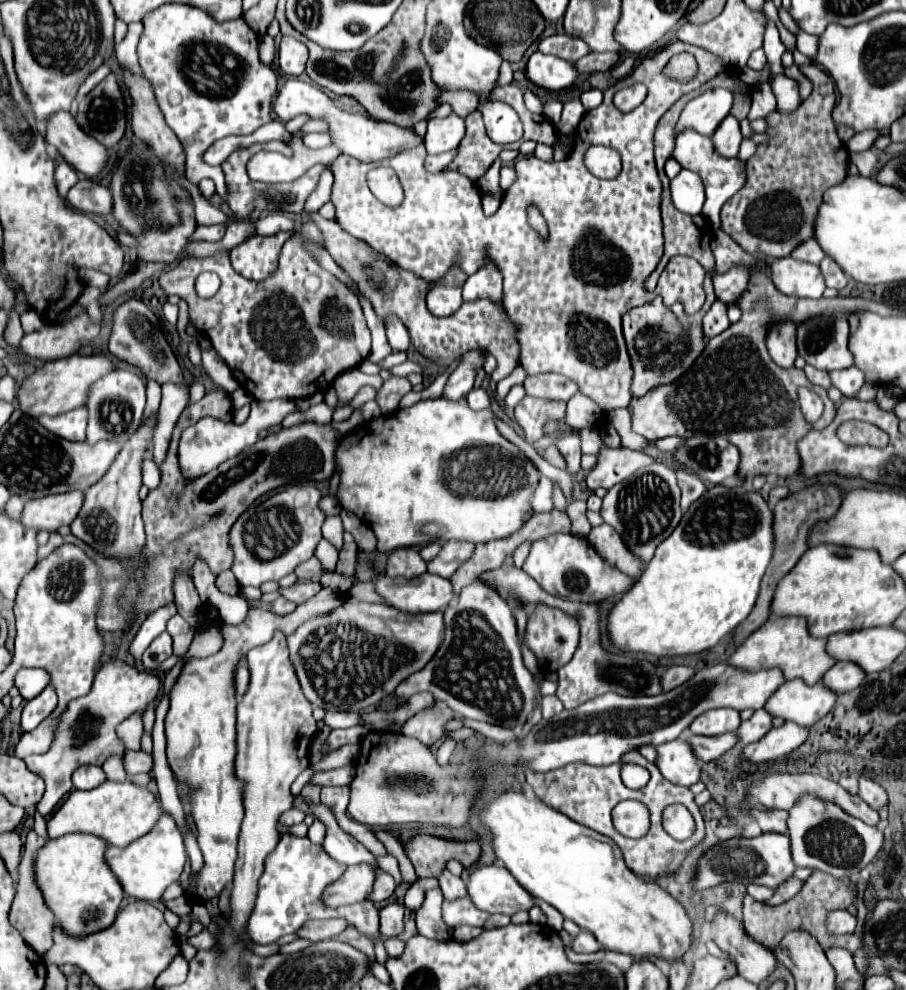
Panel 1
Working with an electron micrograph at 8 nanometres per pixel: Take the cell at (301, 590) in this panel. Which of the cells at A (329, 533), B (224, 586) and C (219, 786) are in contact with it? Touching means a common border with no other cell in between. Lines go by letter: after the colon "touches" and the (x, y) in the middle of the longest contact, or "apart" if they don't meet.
A: apart
B: apart
C: touches (311, 598)

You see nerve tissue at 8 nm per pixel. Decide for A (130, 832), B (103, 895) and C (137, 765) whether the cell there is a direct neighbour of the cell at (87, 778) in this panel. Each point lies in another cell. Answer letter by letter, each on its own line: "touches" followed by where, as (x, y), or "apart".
A: touches (91, 788)
B: apart
C: apart

